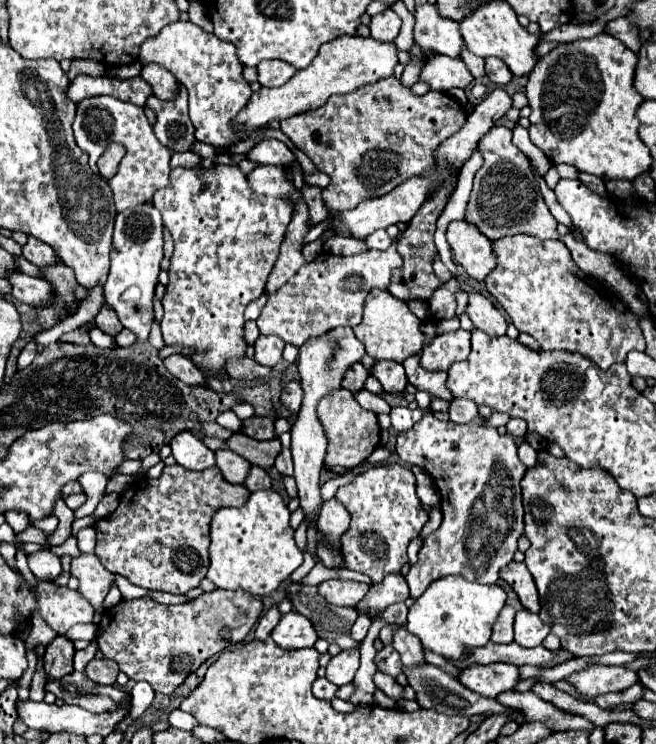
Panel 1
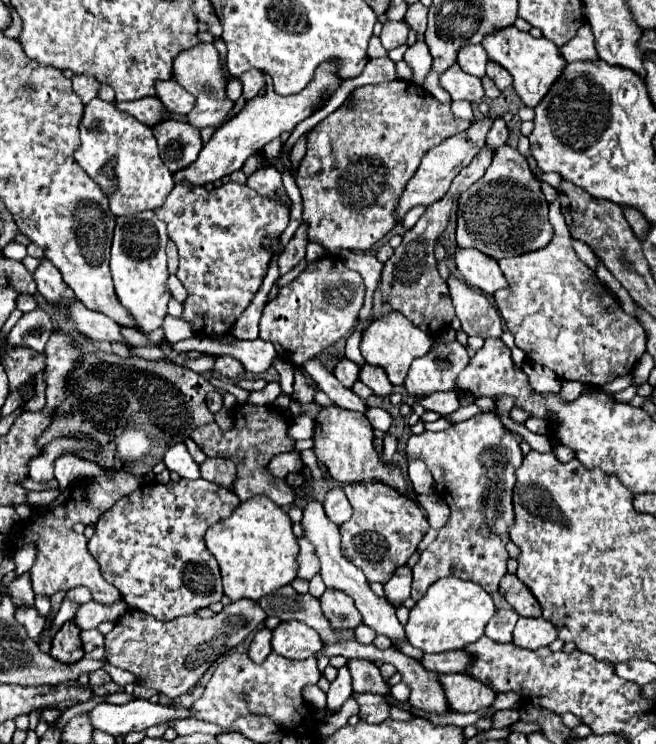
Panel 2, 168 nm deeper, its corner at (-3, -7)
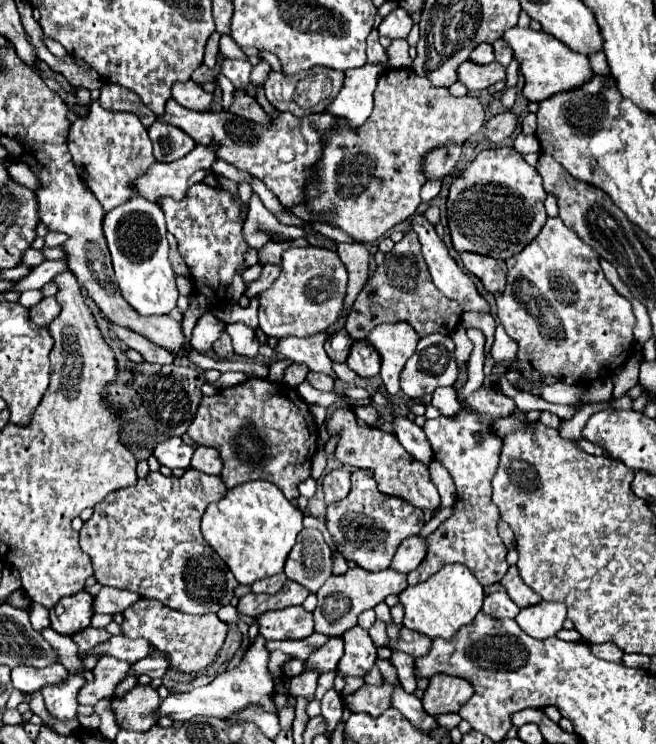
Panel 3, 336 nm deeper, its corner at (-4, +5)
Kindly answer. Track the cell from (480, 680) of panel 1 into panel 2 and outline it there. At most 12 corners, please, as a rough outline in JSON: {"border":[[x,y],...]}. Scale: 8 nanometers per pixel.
{"border":[[441,674],[453,712],[475,712],[497,692],[469,674]]}

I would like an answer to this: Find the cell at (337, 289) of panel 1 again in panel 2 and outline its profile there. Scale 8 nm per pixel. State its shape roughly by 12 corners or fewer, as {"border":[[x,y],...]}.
{"border":[[309,262],[267,302],[259,338],[301,366],[355,328],[365,282]]}

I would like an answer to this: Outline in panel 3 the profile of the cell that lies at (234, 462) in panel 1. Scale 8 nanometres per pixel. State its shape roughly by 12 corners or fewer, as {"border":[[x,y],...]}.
{"border":[[198,446],[190,466],[204,474],[220,474],[222,460],[214,448]]}

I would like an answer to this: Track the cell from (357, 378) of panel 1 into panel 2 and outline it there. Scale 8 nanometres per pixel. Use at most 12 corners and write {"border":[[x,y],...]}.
{"border":[[347,358],[335,366],[335,378],[353,388],[359,366]]}

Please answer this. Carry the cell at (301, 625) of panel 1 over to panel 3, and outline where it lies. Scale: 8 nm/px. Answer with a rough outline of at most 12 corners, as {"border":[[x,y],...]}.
{"border":[[302,606],[256,618],[266,640],[298,640],[314,632]]}

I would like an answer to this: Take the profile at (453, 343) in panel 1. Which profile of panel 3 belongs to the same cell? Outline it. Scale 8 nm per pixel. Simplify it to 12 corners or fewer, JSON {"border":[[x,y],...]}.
{"border":[[432,334],[418,342],[400,374],[410,398],[452,386],[454,342]]}

